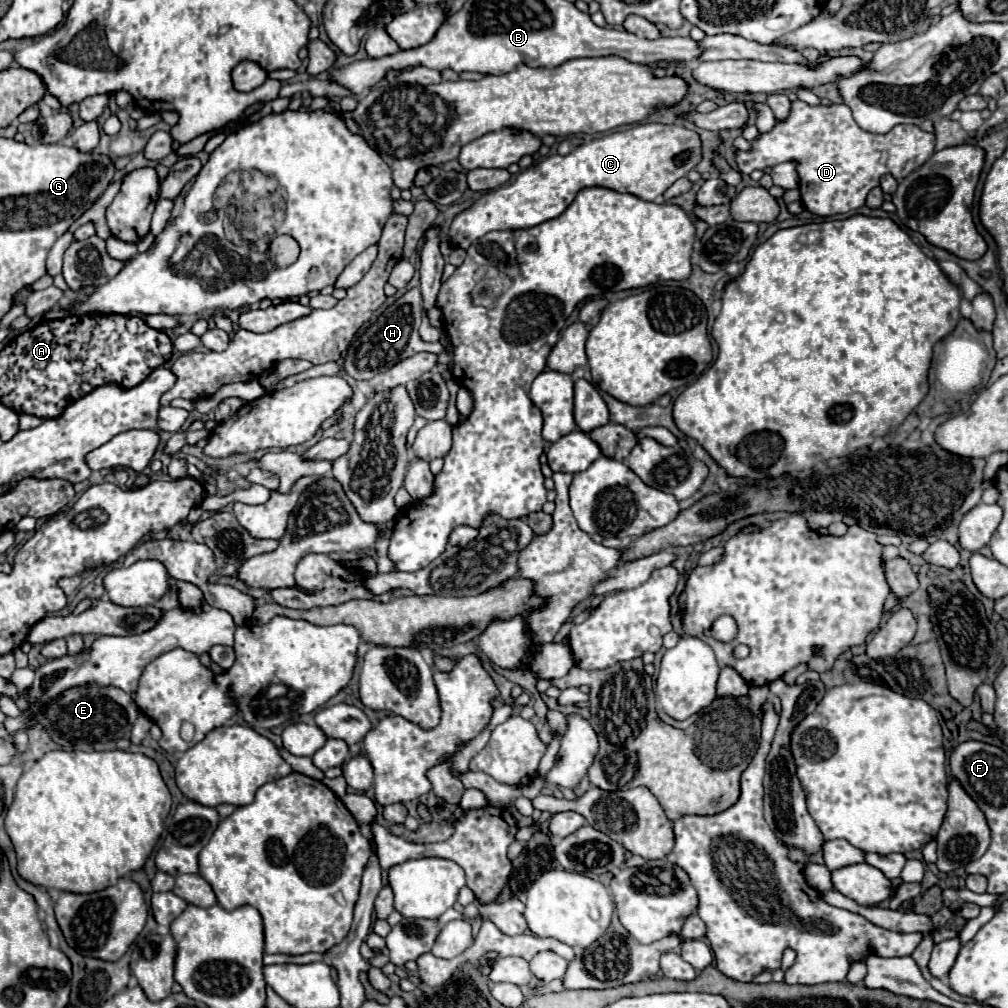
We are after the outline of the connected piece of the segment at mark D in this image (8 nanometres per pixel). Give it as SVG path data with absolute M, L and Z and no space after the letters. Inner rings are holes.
M796 99L786 119L778 119L772 131L758 133L748 151L736 151L736 167L740 173L768 169L772 165L792 161L800 177L802 205L820 217L848 215L864 205L872 187L880 185L884 173L904 179L916 167L924 165L934 153L934 133L922 131L918 125L896 125L888 135L874 135L856 125L846 105L808 105Z

